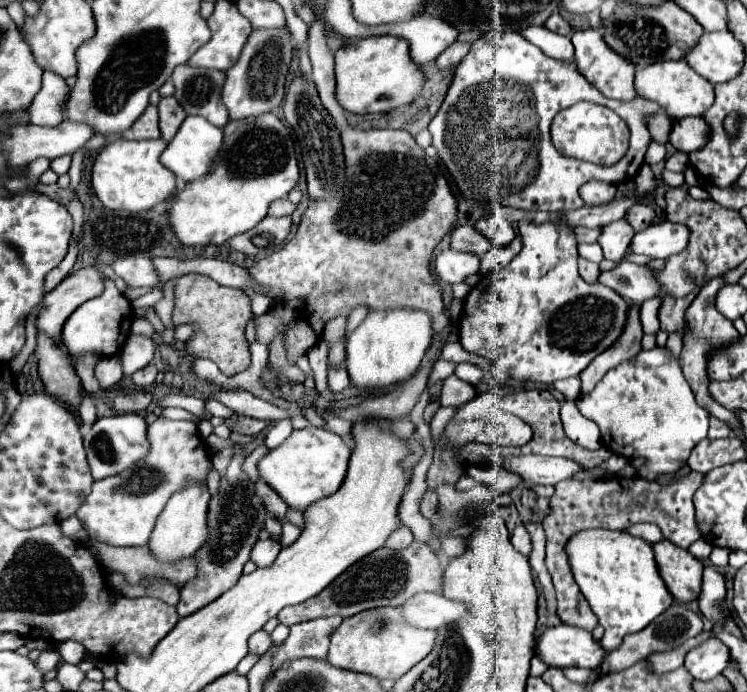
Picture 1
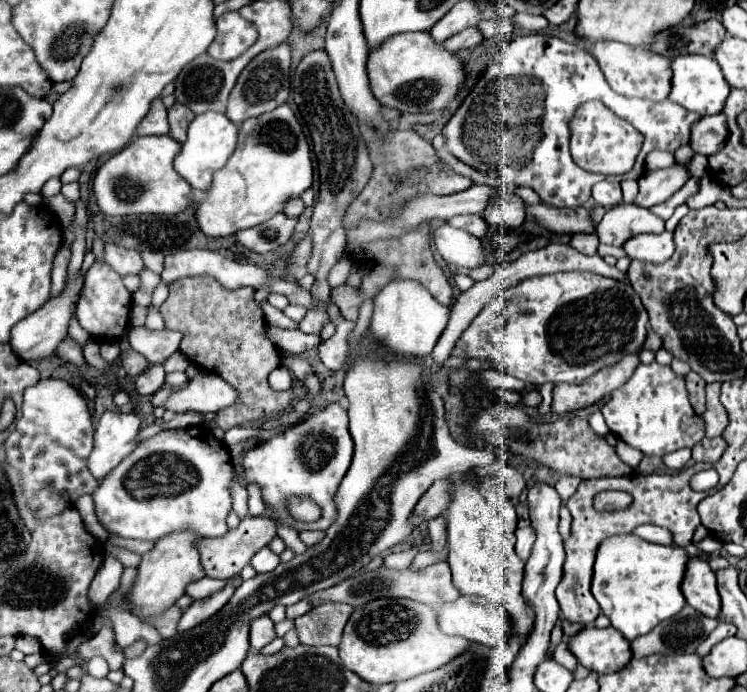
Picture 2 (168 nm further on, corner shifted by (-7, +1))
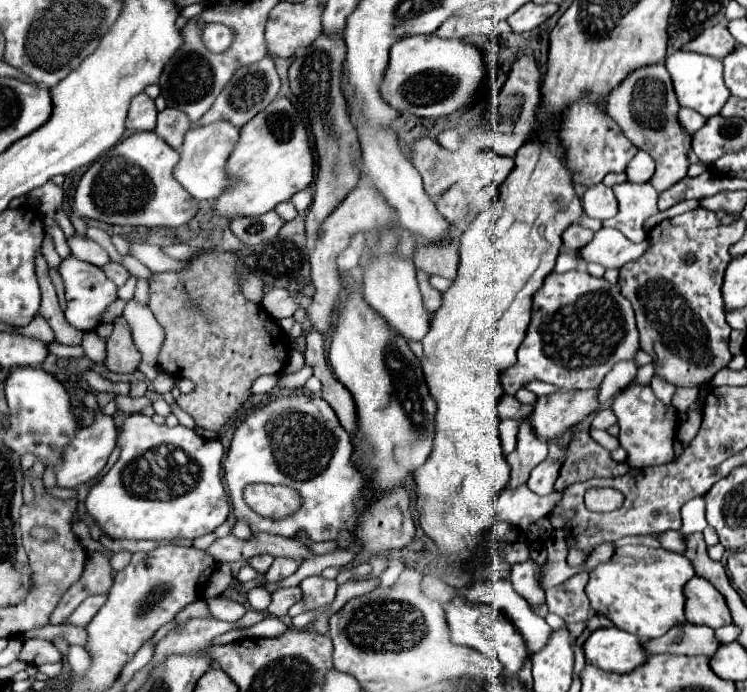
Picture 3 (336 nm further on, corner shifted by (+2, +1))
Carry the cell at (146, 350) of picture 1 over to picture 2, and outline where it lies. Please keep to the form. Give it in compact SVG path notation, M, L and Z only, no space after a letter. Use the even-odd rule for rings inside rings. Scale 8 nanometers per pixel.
M149 305L149 307L147 307L145 327L149 327L149 329L163 329L163 327L165 327L163 317L161 317L161 313L159 313L159 309L157 309L155 305Z

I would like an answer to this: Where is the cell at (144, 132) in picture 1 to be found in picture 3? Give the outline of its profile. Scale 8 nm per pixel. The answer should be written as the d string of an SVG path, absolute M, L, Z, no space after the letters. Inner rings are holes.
M140 93L138 97L132 99L130 111L128 111L128 119L126 119L126 127L130 131L154 131L156 127L156 107L154 107L154 99L150 99L146 93Z

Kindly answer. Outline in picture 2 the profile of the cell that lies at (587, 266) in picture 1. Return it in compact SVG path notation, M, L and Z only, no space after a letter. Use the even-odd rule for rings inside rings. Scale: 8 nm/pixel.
M573 233L569 245L575 247L583 255L595 255L597 245L599 245L599 237L597 237L597 233Z

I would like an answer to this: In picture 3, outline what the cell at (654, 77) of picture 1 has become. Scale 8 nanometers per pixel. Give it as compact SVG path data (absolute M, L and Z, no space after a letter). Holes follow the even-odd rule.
M676 51L666 57L666 69L672 77L680 107L690 107L690 109L696 109L704 117L712 117L720 113L722 105L730 97L730 91L726 89L724 79L722 79L722 61L714 57L692 53L692 51Z

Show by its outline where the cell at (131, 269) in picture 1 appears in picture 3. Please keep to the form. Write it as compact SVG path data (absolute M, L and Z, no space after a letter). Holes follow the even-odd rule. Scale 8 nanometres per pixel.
M74 235L70 241L70 251L76 259L80 261L86 261L86 263L92 263L92 265L98 265L98 267L104 267L110 263L110 255L92 239L88 239L86 235Z

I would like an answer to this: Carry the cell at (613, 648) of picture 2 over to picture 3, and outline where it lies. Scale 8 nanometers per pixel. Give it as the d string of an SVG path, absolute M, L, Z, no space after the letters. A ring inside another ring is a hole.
M616 627L596 629L584 641L582 649L588 663L592 663L598 669L614 673L632 671L646 659L640 639Z

